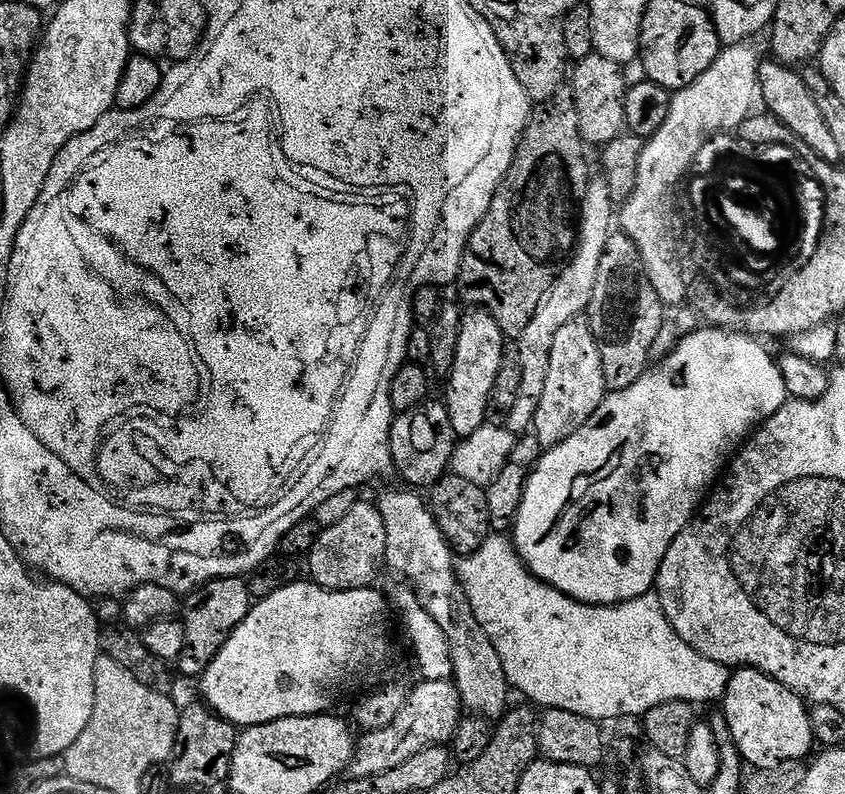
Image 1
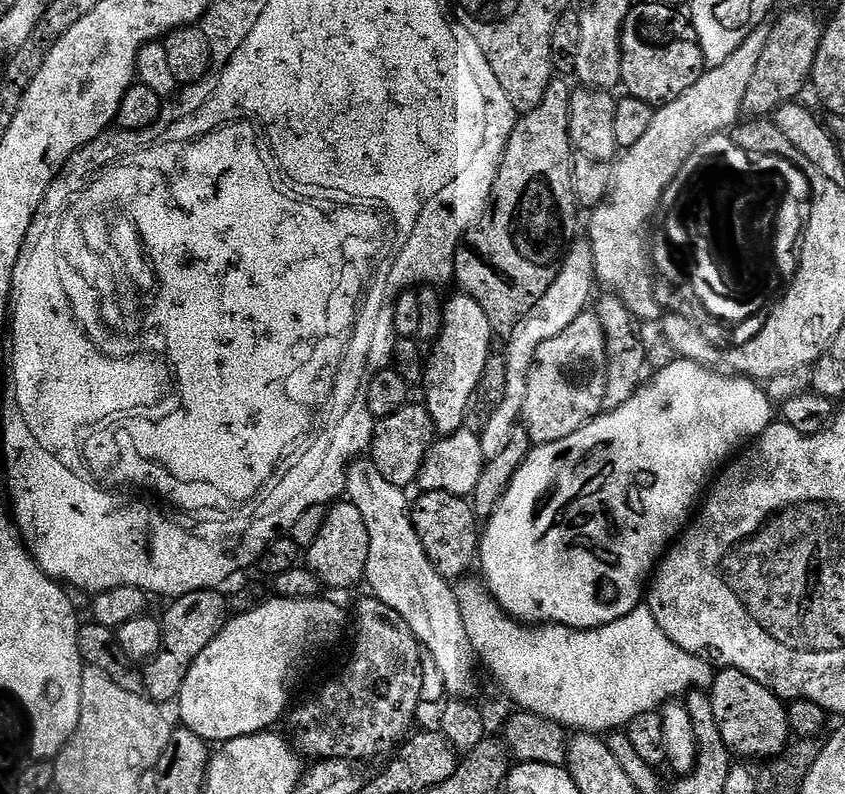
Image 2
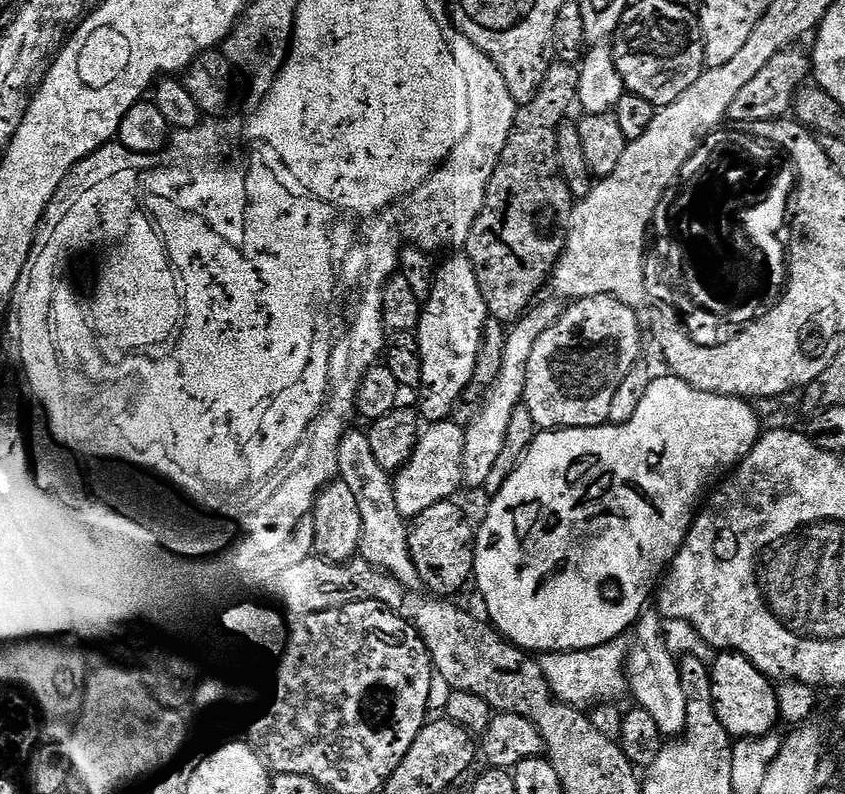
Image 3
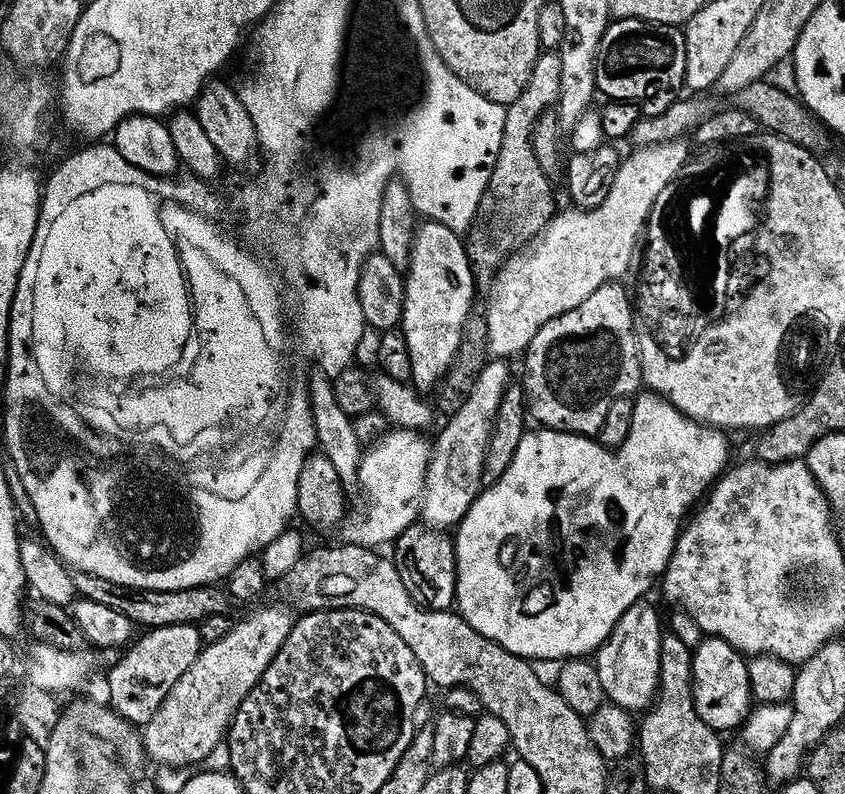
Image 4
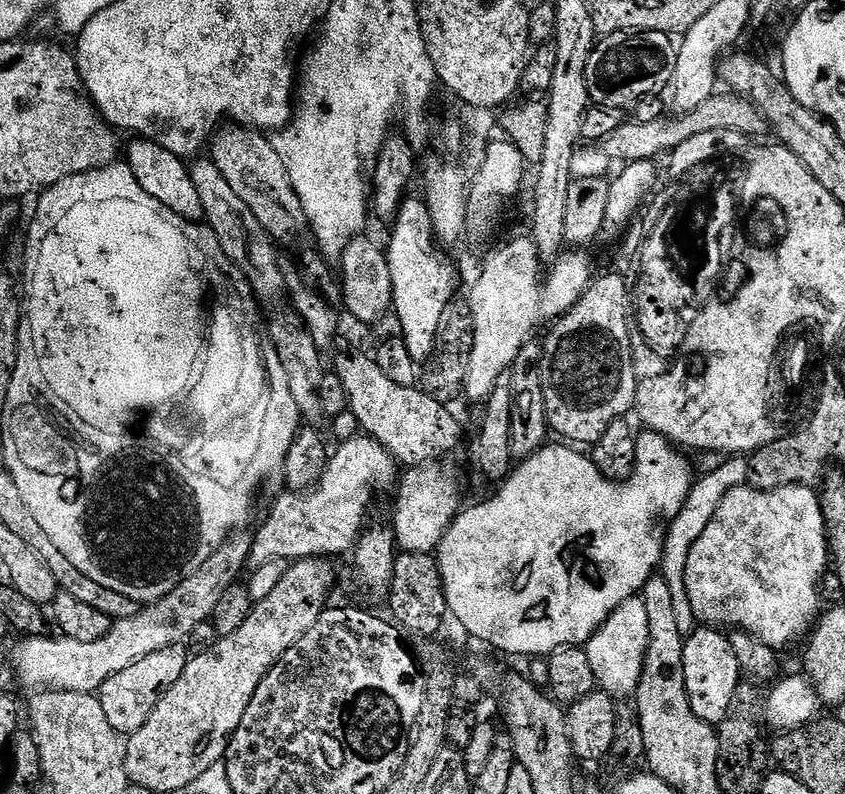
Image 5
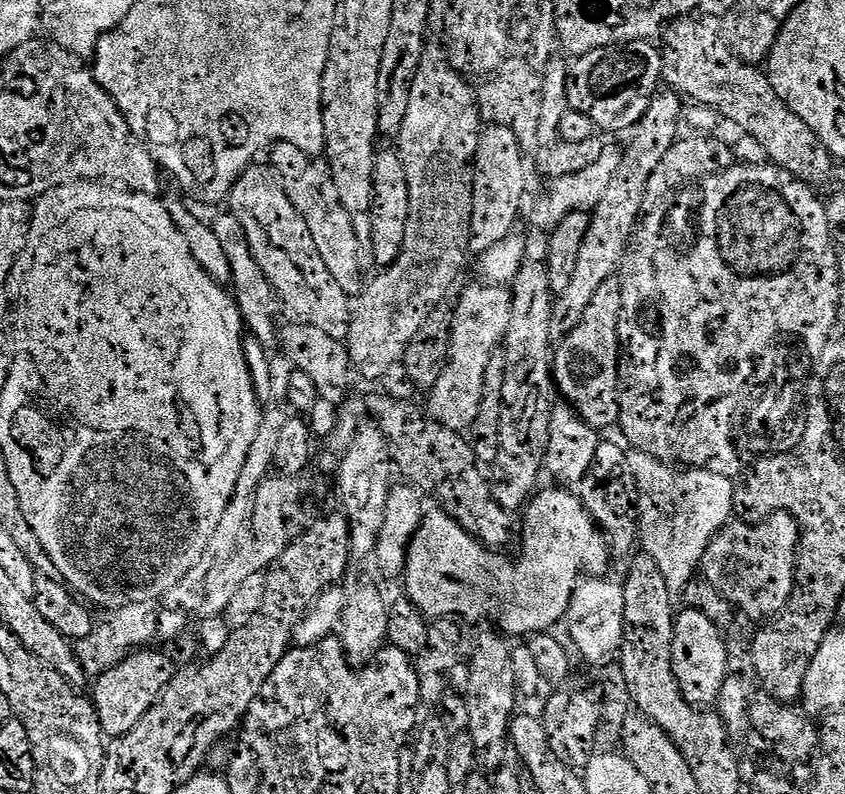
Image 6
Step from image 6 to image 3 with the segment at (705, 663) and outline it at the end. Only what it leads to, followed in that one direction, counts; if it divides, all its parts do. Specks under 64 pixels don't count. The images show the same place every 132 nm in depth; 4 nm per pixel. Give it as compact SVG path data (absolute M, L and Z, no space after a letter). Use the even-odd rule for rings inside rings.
M720 654L716 665L711 665L712 700L716 703L714 716L735 738L755 738L769 735L780 720L780 707L776 701L776 688L773 681L753 666L744 656Z

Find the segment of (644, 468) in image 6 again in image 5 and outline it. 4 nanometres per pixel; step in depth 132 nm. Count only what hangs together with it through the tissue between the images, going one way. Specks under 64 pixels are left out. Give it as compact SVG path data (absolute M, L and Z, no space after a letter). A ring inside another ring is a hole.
M736 454L725 464L717 466L713 472L708 472L704 477L697 479L692 488L688 491L688 497L684 508L674 518L671 524L667 525L664 538L664 558L660 562L659 571L664 577L666 586L670 586L670 594L674 597L674 615L678 617L678 630L682 630L684 637L689 637L698 627L698 621L694 614L694 606L690 606L690 598L686 594L686 558L690 558L690 550L698 538L702 538L702 530L714 518L722 498L731 488L741 487L748 479L748 460L743 455Z

